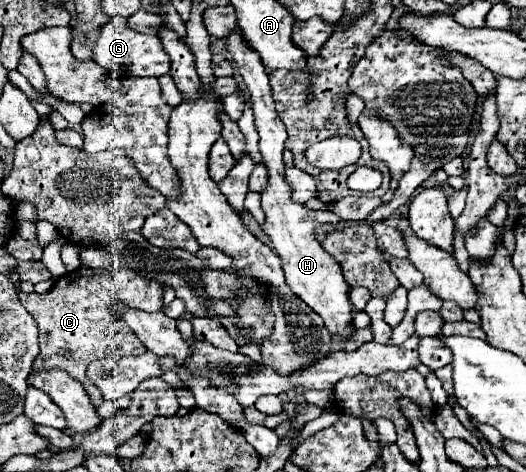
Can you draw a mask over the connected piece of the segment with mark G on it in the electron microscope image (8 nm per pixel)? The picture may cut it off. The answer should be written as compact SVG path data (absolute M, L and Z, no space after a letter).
M112 18L100 32L98 32L98 44L94 48L94 62L98 62L102 68L120 72L120 74L132 74L132 76L164 76L170 72L170 58L162 48L160 36L148 36L138 34L128 28L124 18Z

